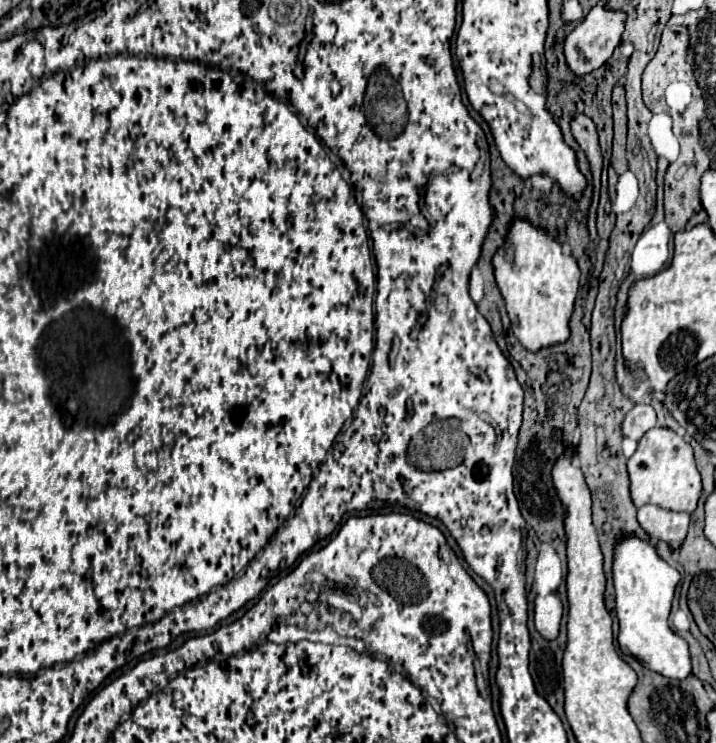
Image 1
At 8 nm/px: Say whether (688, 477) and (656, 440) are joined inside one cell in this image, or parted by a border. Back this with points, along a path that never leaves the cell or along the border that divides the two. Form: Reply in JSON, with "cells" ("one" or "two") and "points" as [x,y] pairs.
{"cells":"one","points":[[667,462]]}

